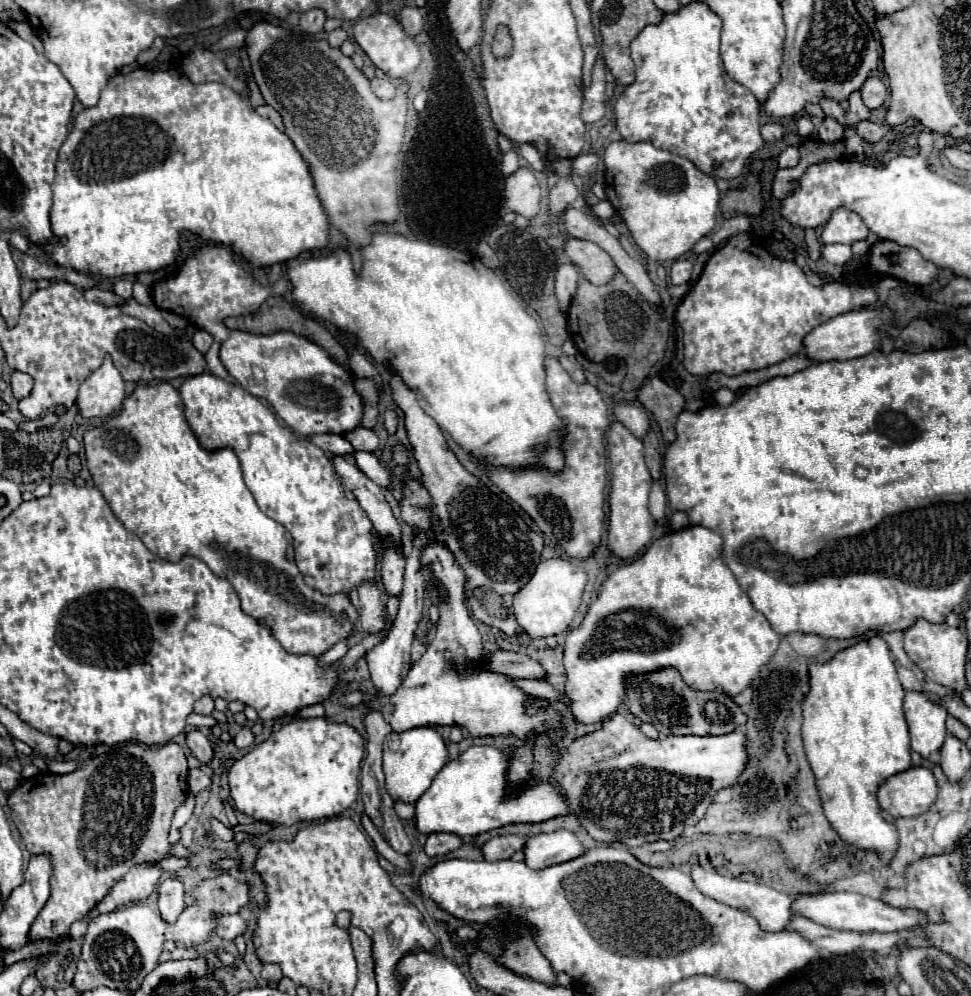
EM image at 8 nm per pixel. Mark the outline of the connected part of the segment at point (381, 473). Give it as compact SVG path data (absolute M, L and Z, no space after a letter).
M354 450L352 456L354 456L358 468L360 468L370 480L374 480L378 486L390 488L390 476L388 476L388 472L380 466L380 462L378 462L378 458L376 458L374 454L364 452L364 450Z

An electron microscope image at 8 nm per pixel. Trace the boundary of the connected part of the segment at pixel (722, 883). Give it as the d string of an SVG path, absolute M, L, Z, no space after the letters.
M700 864L692 866L690 870L690 878L694 880L696 888L706 896L706 898L712 898L716 902L722 902L730 908L736 908L736 910L744 910L744 912L750 912L752 918L756 918L756 922L760 924L762 930L766 932L778 932L778 930L784 930L784 926L790 922L790 918L794 916L794 912L790 912L790 902L792 898L788 894L782 894L770 886L764 886L764 884L756 884L756 882L744 882L740 878L734 878L734 876L722 876L714 870L706 870L702 868Z

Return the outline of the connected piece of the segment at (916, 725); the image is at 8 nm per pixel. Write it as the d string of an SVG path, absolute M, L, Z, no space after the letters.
M906 692L904 714L910 728L912 750L922 758L930 758L944 742L948 712L920 692Z

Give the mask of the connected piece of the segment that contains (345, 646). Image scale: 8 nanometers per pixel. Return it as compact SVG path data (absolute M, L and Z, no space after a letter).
M342 640L342 642L338 642L334 648L330 648L326 654L322 654L322 656L318 658L318 662L320 662L320 664L336 664L338 660L342 660L342 658L346 656L348 650L350 650L348 640Z

